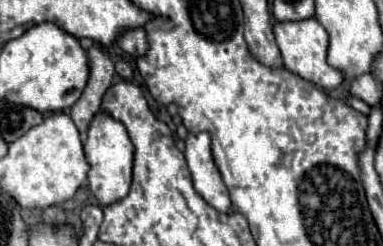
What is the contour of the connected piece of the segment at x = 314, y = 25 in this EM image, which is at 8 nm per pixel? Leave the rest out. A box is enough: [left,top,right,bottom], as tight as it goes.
[273,18,345,90]

